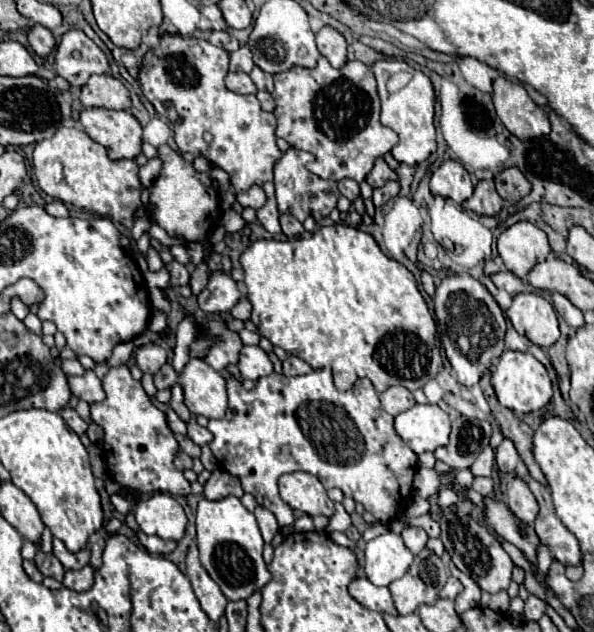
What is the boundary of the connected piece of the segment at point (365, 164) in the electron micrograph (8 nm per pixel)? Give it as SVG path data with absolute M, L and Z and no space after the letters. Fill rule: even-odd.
M325 57L319 59L315 69L293 67L285 73L275 75L275 91L273 97L277 101L275 117L277 117L277 137L285 139L291 147L309 151L315 155L315 163L309 167L315 175L331 181L341 179L355 179L363 183L367 173L373 169L377 157L383 157L397 145L397 133L393 129L383 127L379 123L379 95L375 87L373 71L361 61L347 61L345 67L333 69Z

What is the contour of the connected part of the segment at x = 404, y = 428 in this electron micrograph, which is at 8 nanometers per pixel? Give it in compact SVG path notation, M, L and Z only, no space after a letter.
M413 405L395 417L397 435L419 455L449 443L451 421L439 405Z

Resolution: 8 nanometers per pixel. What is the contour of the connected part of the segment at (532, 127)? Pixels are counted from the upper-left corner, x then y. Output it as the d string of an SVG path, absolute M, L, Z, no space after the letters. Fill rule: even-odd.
M507 77L493 81L493 103L501 123L521 141L547 137L551 131L549 119L533 103L525 87Z

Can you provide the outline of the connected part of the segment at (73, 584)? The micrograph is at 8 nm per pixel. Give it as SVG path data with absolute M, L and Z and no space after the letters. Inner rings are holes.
M85 565L79 571L67 571L63 585L67 589L73 589L73 591L89 591L91 585L93 585L93 573L95 571L93 571L91 565Z

